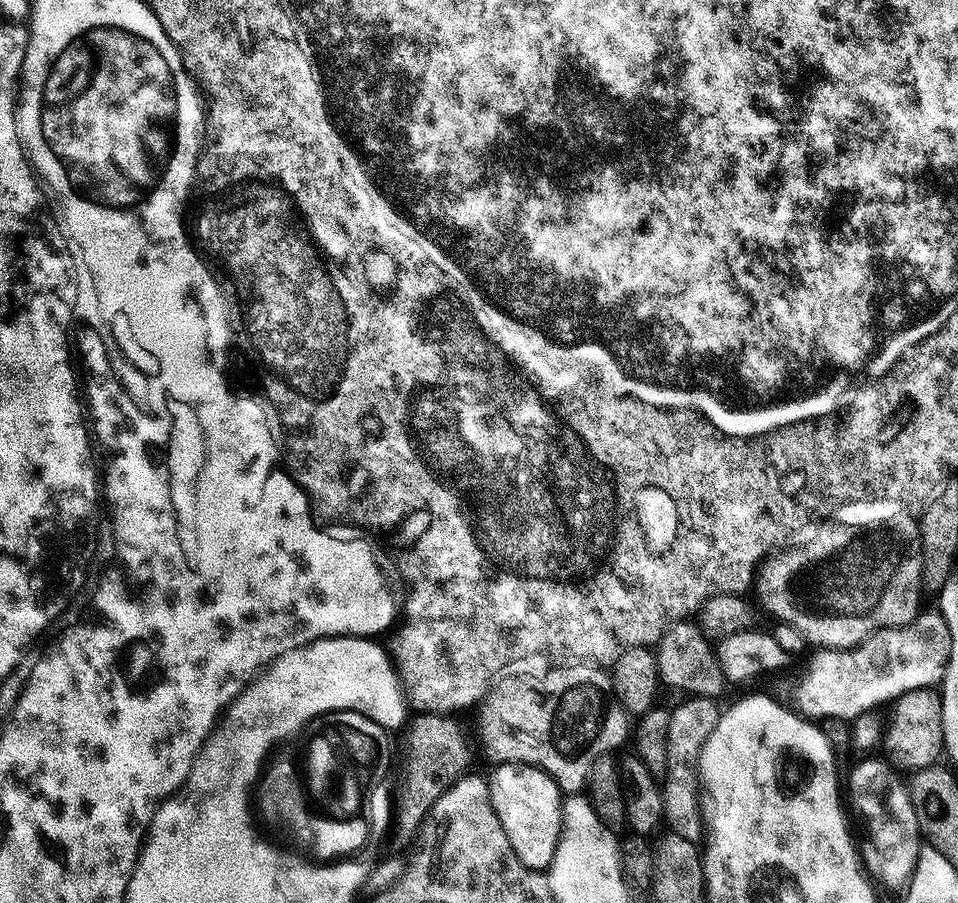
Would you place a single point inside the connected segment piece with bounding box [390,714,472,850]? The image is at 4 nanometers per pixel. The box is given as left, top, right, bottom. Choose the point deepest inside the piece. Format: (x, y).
(437, 752)

